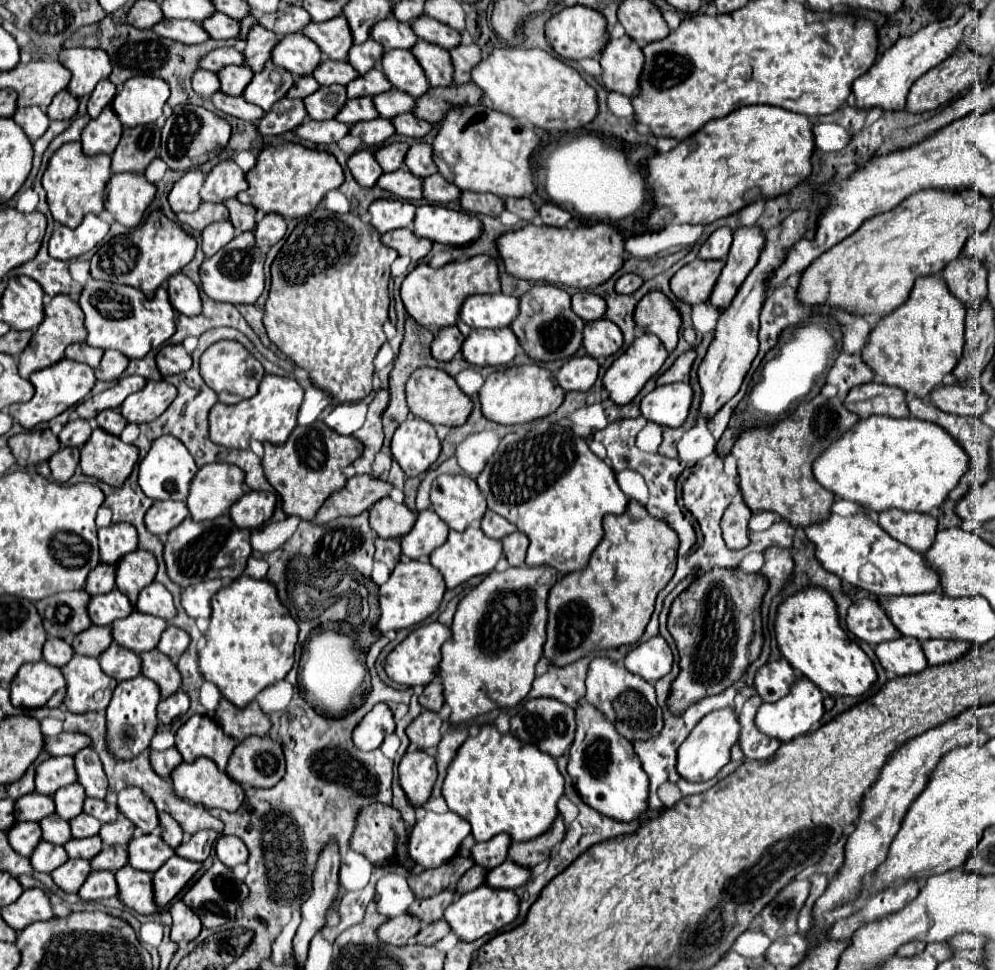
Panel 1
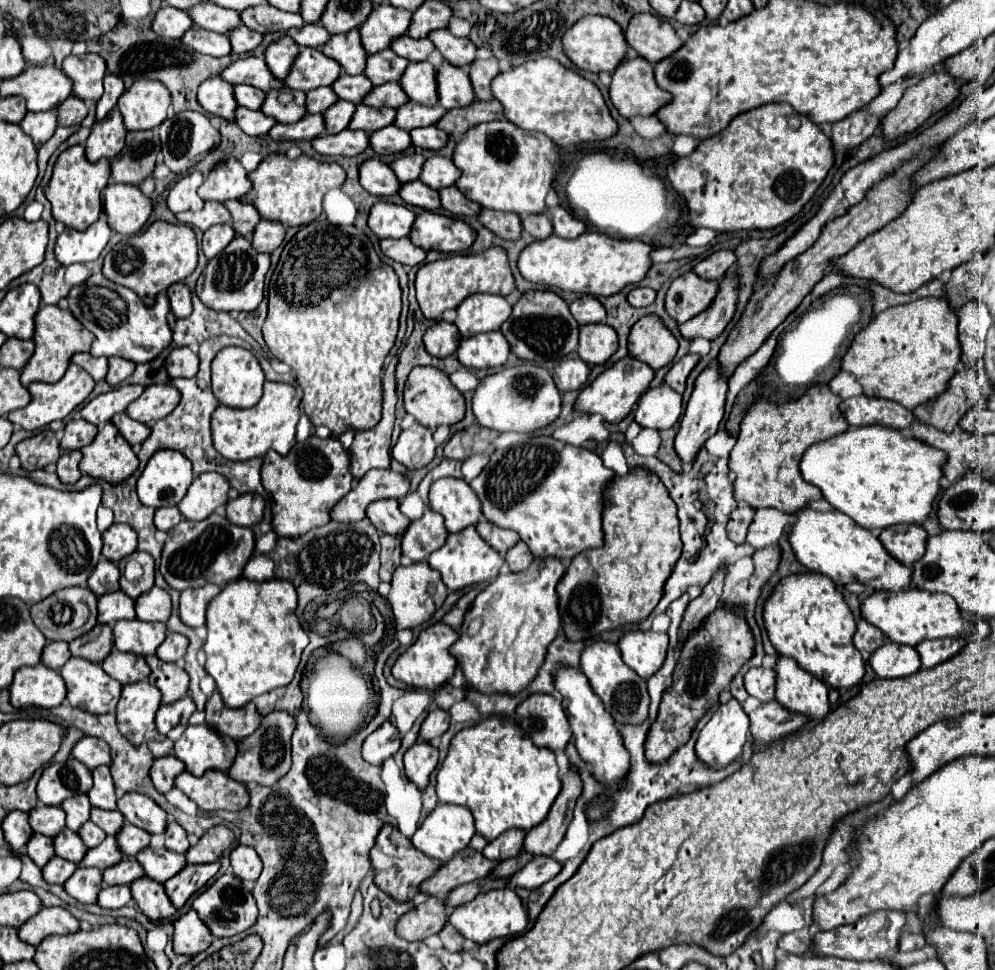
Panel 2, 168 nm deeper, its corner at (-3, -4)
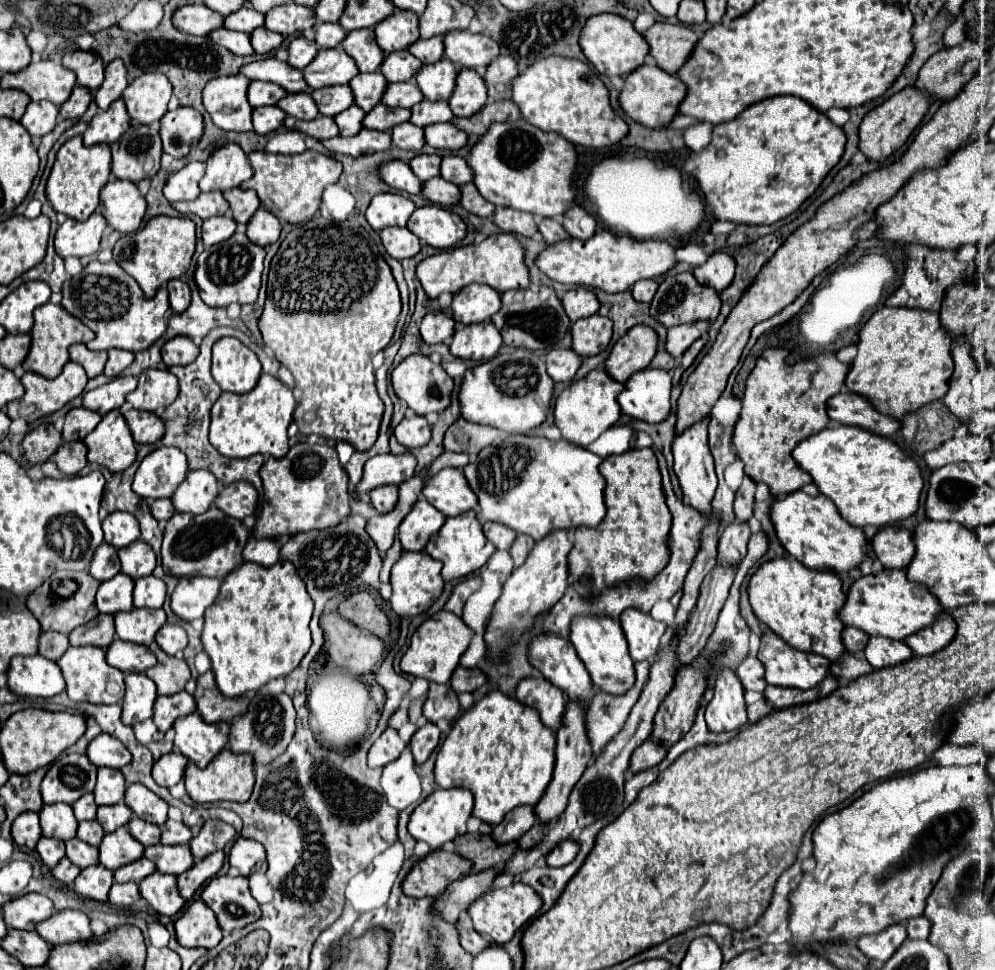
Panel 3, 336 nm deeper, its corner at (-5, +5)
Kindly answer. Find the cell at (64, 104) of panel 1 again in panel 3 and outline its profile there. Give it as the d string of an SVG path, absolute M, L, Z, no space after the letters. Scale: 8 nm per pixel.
M76 85L72 95L70 95L70 99L60 107L60 119L72 119L72 117L78 119L78 117L82 117L84 111L88 109L90 101L92 101L90 91L80 87L80 85Z

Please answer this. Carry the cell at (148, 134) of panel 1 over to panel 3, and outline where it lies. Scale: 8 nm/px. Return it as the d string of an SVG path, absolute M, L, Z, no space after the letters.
M132 125L112 147L112 173L118 179L138 183L160 169L162 143L154 127Z

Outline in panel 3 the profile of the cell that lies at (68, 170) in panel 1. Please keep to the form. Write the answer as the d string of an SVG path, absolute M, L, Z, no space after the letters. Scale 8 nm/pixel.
M72 137L56 153L56 161L46 183L48 201L58 213L64 213L66 217L72 217L76 221L84 221L98 209L100 189L108 183L108 177L110 177L110 147L108 145L86 147L82 143L82 137Z

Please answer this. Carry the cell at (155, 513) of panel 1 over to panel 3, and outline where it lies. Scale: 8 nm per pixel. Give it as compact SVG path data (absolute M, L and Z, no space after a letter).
M156 499L156 501L152 501L150 503L150 511L152 511L154 519L158 519L160 525L164 525L176 513L176 509L174 509L170 499Z

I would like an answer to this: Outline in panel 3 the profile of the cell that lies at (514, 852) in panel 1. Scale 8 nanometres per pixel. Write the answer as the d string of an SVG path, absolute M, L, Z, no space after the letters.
M568 703L566 705L566 713L564 713L564 723L560 727L560 731L556 733L556 767L554 767L554 777L552 783L548 785L548 791L544 793L544 799L534 807L534 813L538 817L538 821L542 825L550 825L556 823L560 819L560 815L564 813L566 805L568 805L568 797L572 793L572 787L578 783L578 779L582 777L584 769L588 767L590 759L592 759L592 749L588 743L588 737L584 735L584 705L582 703Z

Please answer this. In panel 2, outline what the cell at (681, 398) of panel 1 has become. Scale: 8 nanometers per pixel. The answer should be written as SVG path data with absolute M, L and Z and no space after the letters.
M670 386L648 388L634 408L634 420L644 428L672 428L682 414L682 396Z

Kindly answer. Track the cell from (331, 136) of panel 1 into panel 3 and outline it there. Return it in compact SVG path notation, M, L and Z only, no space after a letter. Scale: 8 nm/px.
M360 129L360 133L352 137L336 135L334 139L324 139L322 145L330 153L344 153L344 155L366 155L374 151L384 151L392 143L392 135L388 131L372 131L372 129Z

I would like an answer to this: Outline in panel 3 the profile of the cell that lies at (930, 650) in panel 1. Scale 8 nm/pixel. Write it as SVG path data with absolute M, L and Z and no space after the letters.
M944 613L932 627L918 631L916 635L910 635L904 641L914 651L914 655L934 655L954 639L956 629L958 627L956 627L954 619L948 613Z

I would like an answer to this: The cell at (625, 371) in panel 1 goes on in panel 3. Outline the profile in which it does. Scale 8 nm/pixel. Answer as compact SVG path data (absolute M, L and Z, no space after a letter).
M594 369L586 377L570 383L558 395L554 407L554 419L556 427L562 431L562 439L576 443L580 447L588 447L592 441L596 441L600 433L604 433L620 419L620 405L618 405L620 391L624 391L624 383L612 379L606 369Z

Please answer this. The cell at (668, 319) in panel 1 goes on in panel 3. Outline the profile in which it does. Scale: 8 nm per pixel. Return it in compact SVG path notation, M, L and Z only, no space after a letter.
M636 325L628 331L608 355L604 367L614 379L628 381L634 373L646 369L658 349L658 333L650 325Z

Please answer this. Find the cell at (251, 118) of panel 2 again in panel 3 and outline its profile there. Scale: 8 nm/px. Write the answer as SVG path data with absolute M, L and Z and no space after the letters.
M272 105L272 107L256 107L252 111L254 131L258 135L268 135L270 131L276 131L282 125L284 117L286 117L286 113L276 105Z

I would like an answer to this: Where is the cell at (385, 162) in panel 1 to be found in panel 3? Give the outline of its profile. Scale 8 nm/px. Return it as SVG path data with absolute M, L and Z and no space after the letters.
M420 153L416 157L410 159L410 169L414 171L414 175L420 181L426 181L430 177L436 177L440 173L440 155L428 155L428 153Z

